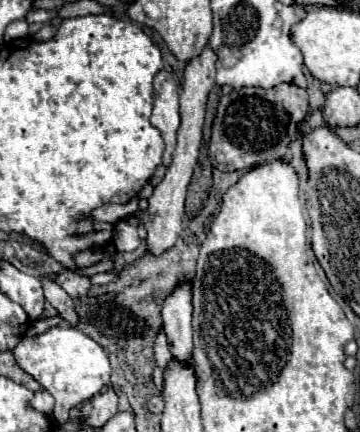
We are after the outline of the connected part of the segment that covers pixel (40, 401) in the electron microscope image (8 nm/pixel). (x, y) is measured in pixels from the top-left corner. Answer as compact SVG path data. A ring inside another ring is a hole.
M37 391L37 393L33 393L33 399L31 399L29 403L31 403L31 407L37 409L39 413L51 415L53 405L55 405L55 399L53 399L51 393L47 393L47 391Z

